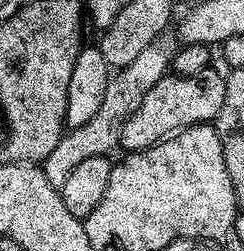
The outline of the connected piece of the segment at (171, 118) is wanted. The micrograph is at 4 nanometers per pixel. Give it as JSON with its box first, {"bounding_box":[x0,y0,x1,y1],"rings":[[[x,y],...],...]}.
{"bounding_box":[120,70,225,152],"rings":[[[204,70],[196,76],[162,76],[141,98],[141,106],[133,110],[129,122],[121,130],[120,145],[127,152],[140,152],[152,148],[176,132],[184,128],[192,128],[194,124],[211,124],[221,110],[221,102],[225,102],[225,79],[218,71]]]}

